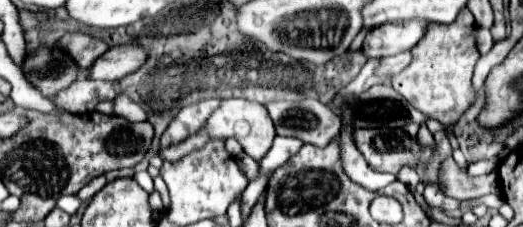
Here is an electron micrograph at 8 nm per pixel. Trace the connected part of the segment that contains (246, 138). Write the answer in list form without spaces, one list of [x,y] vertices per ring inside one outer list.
[[[225,99],[221,103],[221,107],[209,117],[209,121],[205,123],[205,127],[189,137],[185,143],[177,145],[177,147],[169,147],[165,149],[161,155],[169,161],[177,161],[181,159],[185,153],[201,147],[207,143],[209,137],[223,137],[223,139],[229,139],[229,137],[237,137],[237,141],[243,145],[243,151],[255,159],[255,161],[261,161],[265,157],[265,151],[269,151],[269,147],[273,145],[273,139],[275,139],[275,127],[273,127],[273,121],[269,119],[269,113],[267,109],[261,105],[261,103],[255,103],[255,101],[247,101],[247,99]]]

